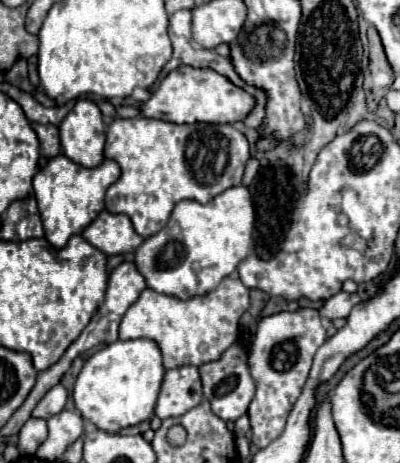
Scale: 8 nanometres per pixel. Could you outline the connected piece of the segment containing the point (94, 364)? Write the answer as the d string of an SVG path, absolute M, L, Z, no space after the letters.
M118 339L96 351L84 363L76 377L72 399L84 421L96 425L100 431L118 433L120 429L138 425L154 415L162 377L164 365L160 347L152 339Z

